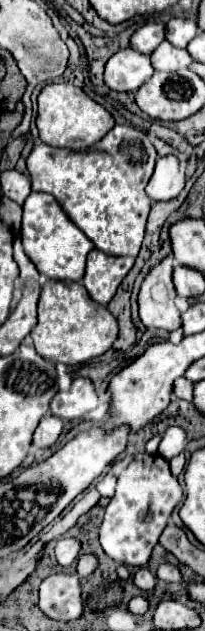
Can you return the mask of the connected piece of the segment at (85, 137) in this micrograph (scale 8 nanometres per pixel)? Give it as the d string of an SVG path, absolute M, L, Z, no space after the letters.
M49 83L41 89L37 97L37 129L43 143L51 147L67 147L67 149L87 149L103 139L115 125L113 117L91 97L87 97L79 87L69 83Z

